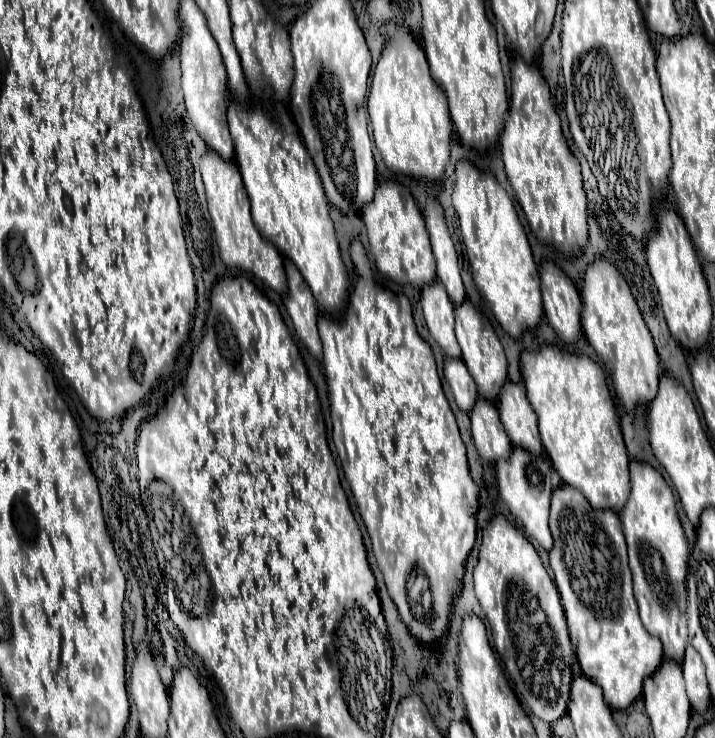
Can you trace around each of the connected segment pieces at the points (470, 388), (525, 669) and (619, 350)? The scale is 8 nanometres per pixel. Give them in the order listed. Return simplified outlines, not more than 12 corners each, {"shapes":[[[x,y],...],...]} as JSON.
{"shapes":[[[462,358],[444,362],[460,410],[470,412],[478,390]],[[506,516],[482,534],[474,588],[518,698],[566,714],[560,594]],[[584,272],[582,330],[634,410],[662,372],[622,272]]]}

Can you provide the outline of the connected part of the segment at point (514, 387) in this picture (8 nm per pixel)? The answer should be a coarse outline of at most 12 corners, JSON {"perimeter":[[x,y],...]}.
{"perimeter":[[506,382],[498,400],[514,442],[540,454],[536,414],[524,386]]}

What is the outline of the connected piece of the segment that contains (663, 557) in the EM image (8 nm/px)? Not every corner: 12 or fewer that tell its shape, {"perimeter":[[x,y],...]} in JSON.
{"perimeter":[[630,462],[622,510],[644,628],[682,662],[688,544],[672,488]]}

